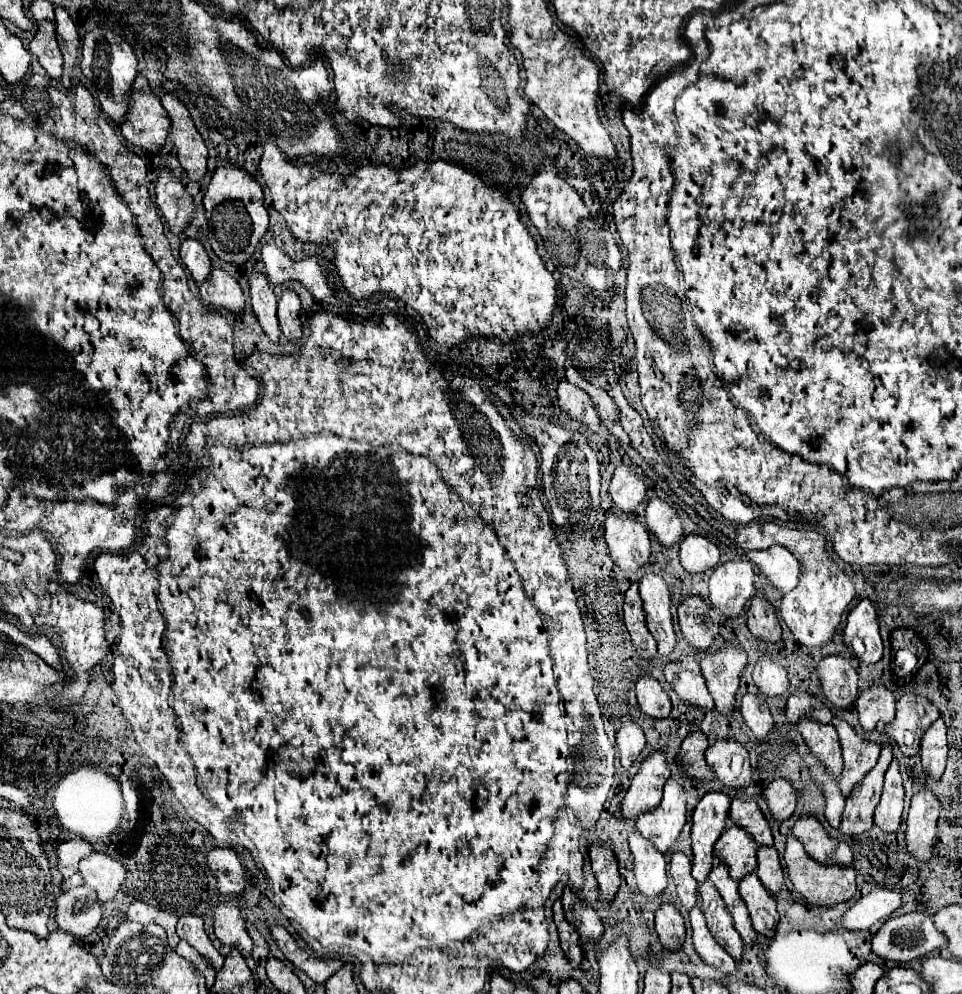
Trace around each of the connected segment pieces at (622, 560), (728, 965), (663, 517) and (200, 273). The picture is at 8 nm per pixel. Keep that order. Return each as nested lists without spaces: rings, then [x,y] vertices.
[[[606,514],[604,538],[612,560],[624,572],[636,572],[650,558],[650,534],[644,524],[622,514]]]
[[[696,904],[690,910],[690,924],[692,924],[692,938],[694,938],[694,948],[700,954],[704,962],[710,966],[718,968],[724,974],[734,974],[736,972],[736,962],[734,958],[708,934],[708,926],[704,926],[704,914],[700,912],[700,904]]]
[[[654,496],[648,502],[648,508],[646,508],[646,528],[664,546],[676,544],[682,538],[682,534],[684,534],[678,510],[674,506],[670,506],[666,500],[658,498],[658,496]]]
[[[186,238],[180,246],[180,258],[196,282],[202,282],[210,274],[210,258],[198,240]]]

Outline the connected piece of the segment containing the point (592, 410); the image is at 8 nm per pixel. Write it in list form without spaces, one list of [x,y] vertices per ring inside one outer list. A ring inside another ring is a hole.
[[[560,378],[556,392],[558,392],[560,408],[568,416],[572,416],[574,420],[582,422],[592,432],[598,430],[600,418],[596,414],[596,406],[592,406],[592,400],[588,398],[588,394],[584,394],[584,390],[580,390],[578,386],[572,386],[566,378]]]

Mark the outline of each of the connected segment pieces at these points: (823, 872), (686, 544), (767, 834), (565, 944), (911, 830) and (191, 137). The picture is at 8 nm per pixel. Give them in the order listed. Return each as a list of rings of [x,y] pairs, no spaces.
[[[790,832],[788,834],[788,842],[786,842],[786,866],[788,866],[788,874],[790,880],[794,884],[794,888],[812,904],[816,906],[834,906],[838,902],[846,902],[856,894],[856,870],[854,866],[824,866],[820,862],[816,862],[814,858],[810,858],[802,846],[802,842]]]
[[[688,534],[680,542],[680,562],[690,574],[714,568],[718,564],[718,558],[720,558],[718,546],[700,534]]]
[[[734,798],[730,820],[748,830],[760,846],[772,846],[772,830],[754,798]]]
[[[560,900],[554,902],[552,912],[554,912],[554,922],[556,922],[558,934],[560,934],[560,946],[562,946],[564,954],[568,956],[572,968],[578,968],[582,958],[584,958],[582,956],[582,946],[580,946],[580,934],[576,934],[576,926],[572,926],[566,920],[566,914],[564,914],[564,908],[562,908]]]
[[[928,788],[912,796],[908,818],[906,818],[906,844],[916,860],[926,862],[932,856],[932,842],[936,836],[936,822],[940,810],[942,804],[938,796]]]
[[[162,94],[160,102],[172,120],[170,138],[174,142],[182,168],[192,180],[200,180],[206,174],[208,150],[190,118],[190,112],[174,94]]]

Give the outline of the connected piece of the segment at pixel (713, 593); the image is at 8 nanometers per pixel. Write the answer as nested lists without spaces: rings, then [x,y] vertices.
[[[730,560],[716,566],[710,576],[710,604],[724,616],[736,618],[752,598],[754,570],[748,560]]]

